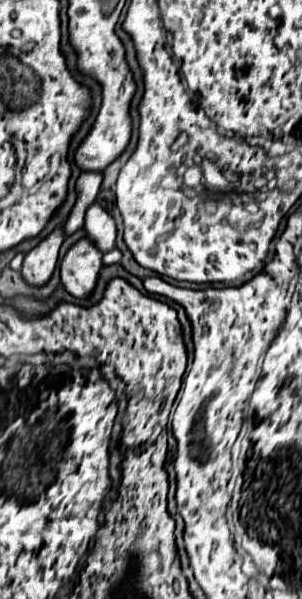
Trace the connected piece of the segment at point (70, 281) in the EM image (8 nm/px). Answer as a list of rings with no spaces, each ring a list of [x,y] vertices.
[[[80,238],[66,252],[60,264],[62,284],[72,296],[86,298],[96,286],[100,268],[102,268],[102,252],[88,238]]]

